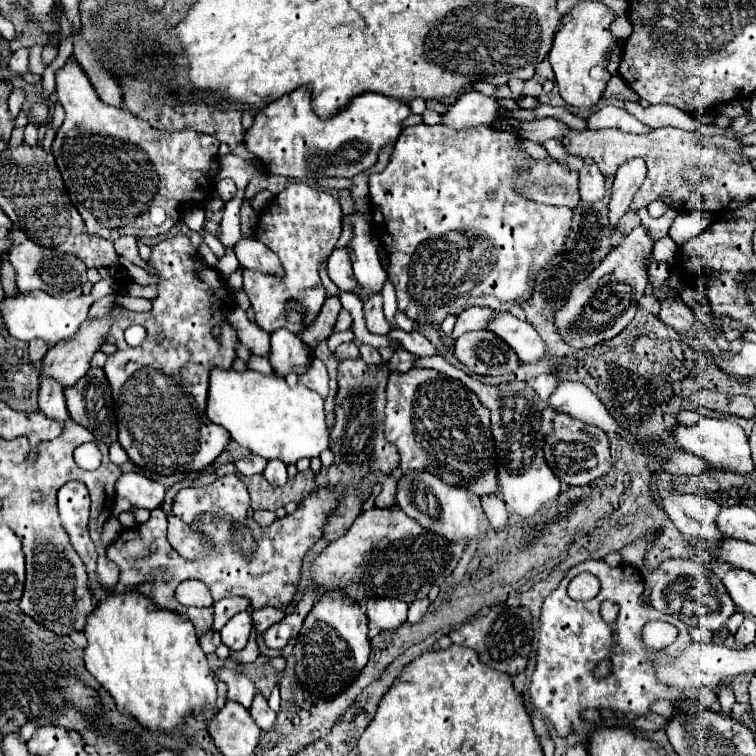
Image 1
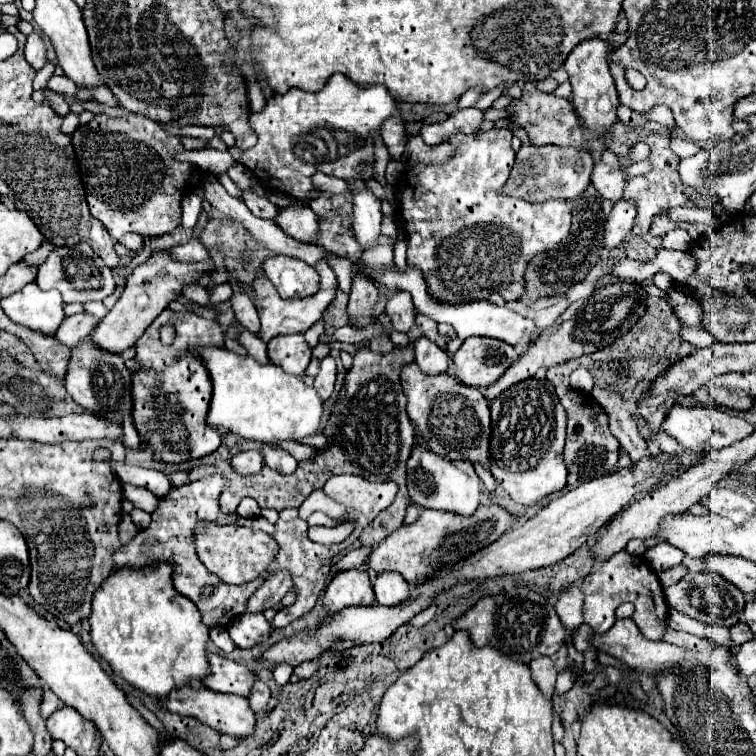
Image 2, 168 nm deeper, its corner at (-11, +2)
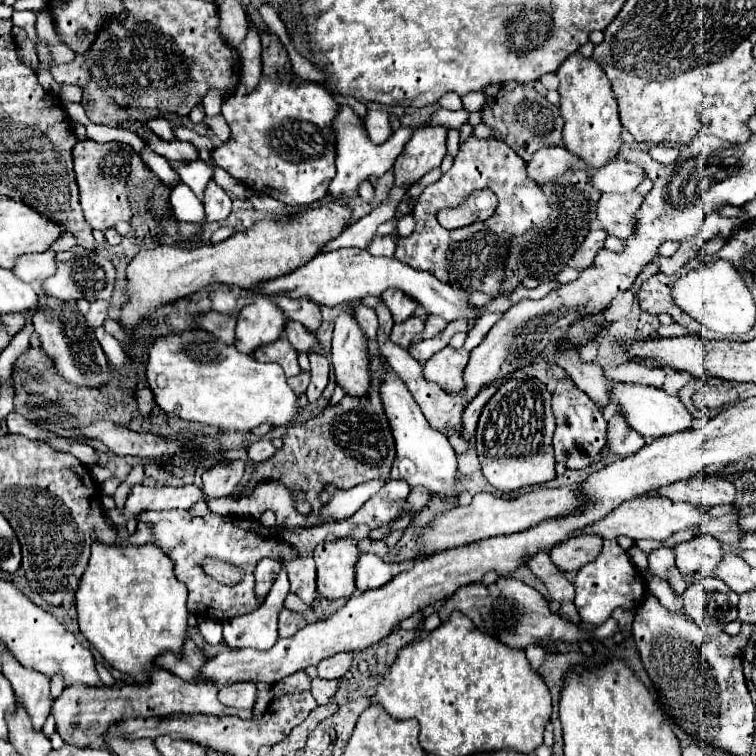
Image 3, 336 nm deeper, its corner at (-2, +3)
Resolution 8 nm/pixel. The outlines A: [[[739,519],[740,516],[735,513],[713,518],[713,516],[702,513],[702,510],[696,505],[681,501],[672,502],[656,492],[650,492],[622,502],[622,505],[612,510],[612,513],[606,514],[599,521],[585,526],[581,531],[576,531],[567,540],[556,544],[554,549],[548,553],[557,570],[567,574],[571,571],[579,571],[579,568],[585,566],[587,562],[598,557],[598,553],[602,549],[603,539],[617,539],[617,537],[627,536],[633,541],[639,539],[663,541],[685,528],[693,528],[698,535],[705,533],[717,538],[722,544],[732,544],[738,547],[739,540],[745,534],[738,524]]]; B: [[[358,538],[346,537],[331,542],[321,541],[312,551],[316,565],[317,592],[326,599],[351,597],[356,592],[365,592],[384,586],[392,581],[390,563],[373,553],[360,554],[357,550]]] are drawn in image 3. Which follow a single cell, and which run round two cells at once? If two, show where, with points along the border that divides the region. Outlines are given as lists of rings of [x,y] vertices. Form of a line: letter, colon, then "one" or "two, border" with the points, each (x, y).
A: two, border (571, 536), (595, 534), (602, 539)
B: two, border (359, 553), (353, 567), (354, 586), (357, 591)

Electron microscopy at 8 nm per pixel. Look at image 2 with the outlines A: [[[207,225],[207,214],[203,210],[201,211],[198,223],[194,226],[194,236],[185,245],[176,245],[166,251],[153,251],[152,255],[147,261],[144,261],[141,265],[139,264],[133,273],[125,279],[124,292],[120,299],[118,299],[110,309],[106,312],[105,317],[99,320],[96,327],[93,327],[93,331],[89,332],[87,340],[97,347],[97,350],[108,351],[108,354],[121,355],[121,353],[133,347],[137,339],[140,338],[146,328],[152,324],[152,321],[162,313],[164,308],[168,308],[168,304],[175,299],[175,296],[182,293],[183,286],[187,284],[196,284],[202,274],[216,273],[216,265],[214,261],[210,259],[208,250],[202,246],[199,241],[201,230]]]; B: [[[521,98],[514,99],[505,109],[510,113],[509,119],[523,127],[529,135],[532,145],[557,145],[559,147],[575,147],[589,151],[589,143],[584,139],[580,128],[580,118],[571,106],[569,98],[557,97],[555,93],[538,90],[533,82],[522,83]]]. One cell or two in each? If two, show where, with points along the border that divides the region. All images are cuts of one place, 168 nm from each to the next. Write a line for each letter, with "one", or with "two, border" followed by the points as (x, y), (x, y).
A: two, border (164, 252), (173, 260), (187, 262), (204, 261), (208, 265), (210, 272)
B: one

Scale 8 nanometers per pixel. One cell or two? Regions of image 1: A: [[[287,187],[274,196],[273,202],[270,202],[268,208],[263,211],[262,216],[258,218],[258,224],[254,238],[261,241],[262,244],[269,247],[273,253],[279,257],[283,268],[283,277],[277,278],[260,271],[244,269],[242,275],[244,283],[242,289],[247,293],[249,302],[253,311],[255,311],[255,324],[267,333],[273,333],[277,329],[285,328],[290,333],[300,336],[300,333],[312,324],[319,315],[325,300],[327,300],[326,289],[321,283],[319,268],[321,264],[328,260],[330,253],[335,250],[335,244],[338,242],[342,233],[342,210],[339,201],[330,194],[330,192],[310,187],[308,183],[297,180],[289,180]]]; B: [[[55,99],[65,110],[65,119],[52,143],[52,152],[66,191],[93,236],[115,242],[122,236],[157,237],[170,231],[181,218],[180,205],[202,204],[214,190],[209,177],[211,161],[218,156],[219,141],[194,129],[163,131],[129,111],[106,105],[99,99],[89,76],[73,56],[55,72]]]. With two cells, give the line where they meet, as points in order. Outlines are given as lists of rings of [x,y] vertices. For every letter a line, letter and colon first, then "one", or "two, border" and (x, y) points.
A: one
B: one

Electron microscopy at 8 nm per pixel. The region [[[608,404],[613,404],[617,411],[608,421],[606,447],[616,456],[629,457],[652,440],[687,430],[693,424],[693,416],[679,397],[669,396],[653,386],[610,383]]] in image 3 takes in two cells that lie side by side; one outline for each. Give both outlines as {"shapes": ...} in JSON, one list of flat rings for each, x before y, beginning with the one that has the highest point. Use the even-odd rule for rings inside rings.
{"shapes":[[[625,382,610,383,608,404,613,404,617,408,617,413,627,422,627,426,641,434,648,443,656,438,687,430,693,424,693,416,679,397,669,396,653,386]],[[617,411,609,418,607,425,606,447,616,456,629,457,648,444,641,434,627,426]]]}

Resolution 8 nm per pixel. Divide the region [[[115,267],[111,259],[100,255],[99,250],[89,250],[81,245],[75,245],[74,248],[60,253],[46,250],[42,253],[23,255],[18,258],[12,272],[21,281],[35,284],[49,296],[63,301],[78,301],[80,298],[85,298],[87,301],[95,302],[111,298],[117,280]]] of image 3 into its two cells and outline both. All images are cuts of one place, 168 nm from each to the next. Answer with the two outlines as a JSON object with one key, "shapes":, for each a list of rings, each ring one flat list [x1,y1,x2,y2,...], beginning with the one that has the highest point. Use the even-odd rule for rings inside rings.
{"shapes":[[[81,245,65,252,56,253,56,273,38,286,47,295,60,298,63,301,78,301,80,298,90,302,109,300,113,294,117,270,111,259,100,255,99,250,89,250]],[[46,250,42,253,26,254,18,258,13,274,23,282,40,286,46,278,56,273,56,252]]]}

